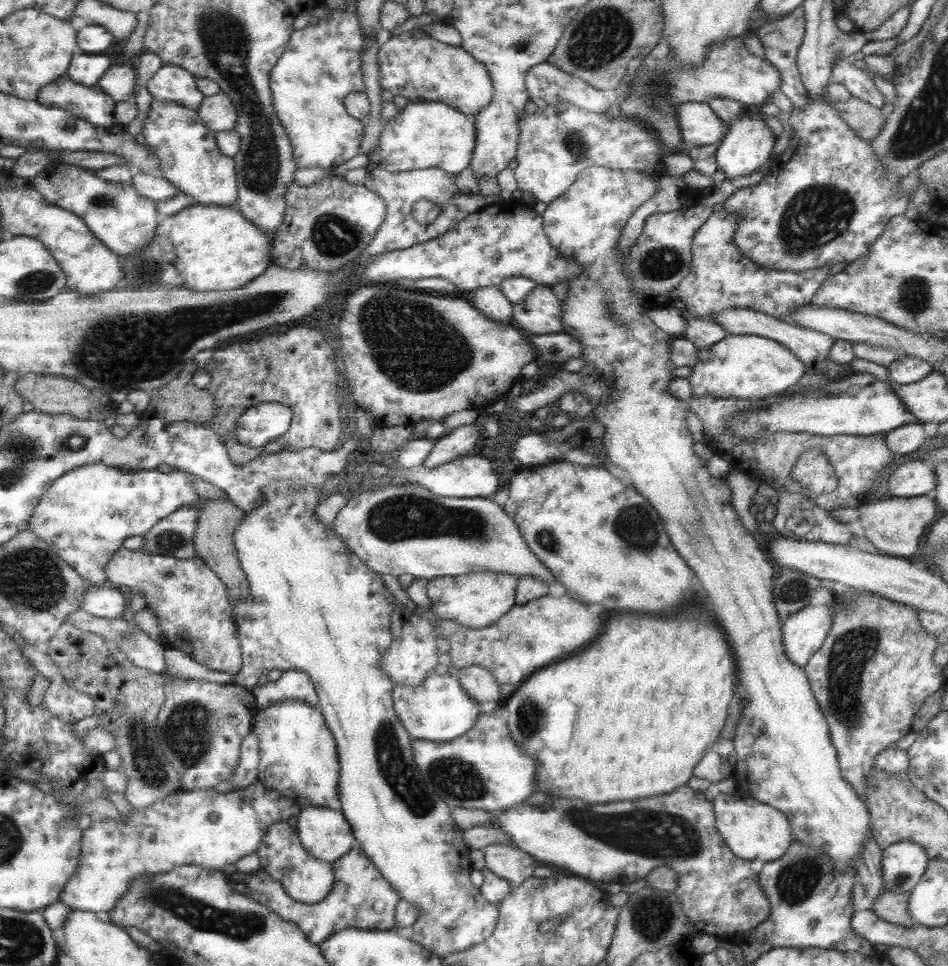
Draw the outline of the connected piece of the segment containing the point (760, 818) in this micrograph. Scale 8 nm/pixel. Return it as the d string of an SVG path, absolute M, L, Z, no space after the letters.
M716 792L712 805L716 830L724 844L738 858L750 861L760 858L766 863L774 862L784 856L784 852L794 841L788 817L768 804L741 795L731 796Z

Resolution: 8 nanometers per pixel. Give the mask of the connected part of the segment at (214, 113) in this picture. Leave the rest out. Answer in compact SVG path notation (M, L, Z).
M222 92L205 97L197 108L197 113L213 133L234 129L238 120L232 99Z

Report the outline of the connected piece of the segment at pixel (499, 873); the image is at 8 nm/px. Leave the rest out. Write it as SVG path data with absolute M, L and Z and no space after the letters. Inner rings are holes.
M491 844L483 849L485 869L498 879L506 880L512 888L533 877L535 858L530 854L504 844Z

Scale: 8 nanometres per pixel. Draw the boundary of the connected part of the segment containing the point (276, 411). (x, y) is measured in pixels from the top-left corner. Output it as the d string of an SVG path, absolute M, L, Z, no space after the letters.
M278 403L250 407L236 421L234 436L244 446L262 448L286 433L292 417L292 410Z

